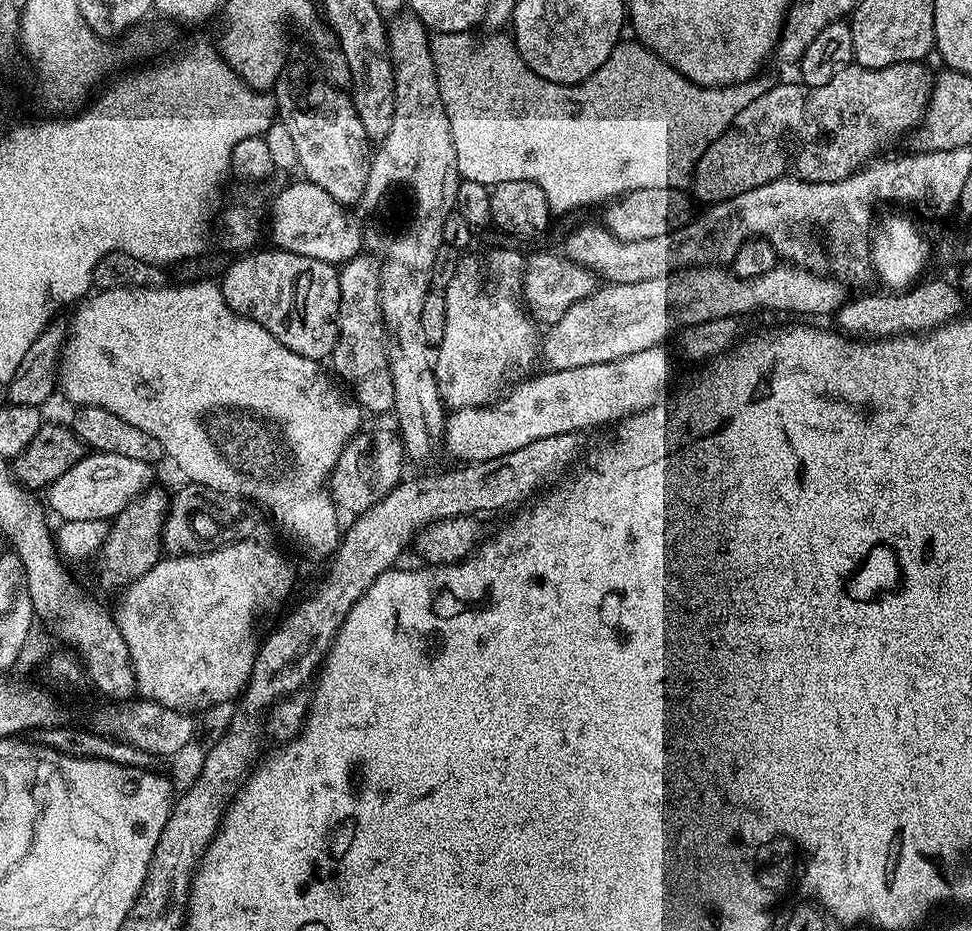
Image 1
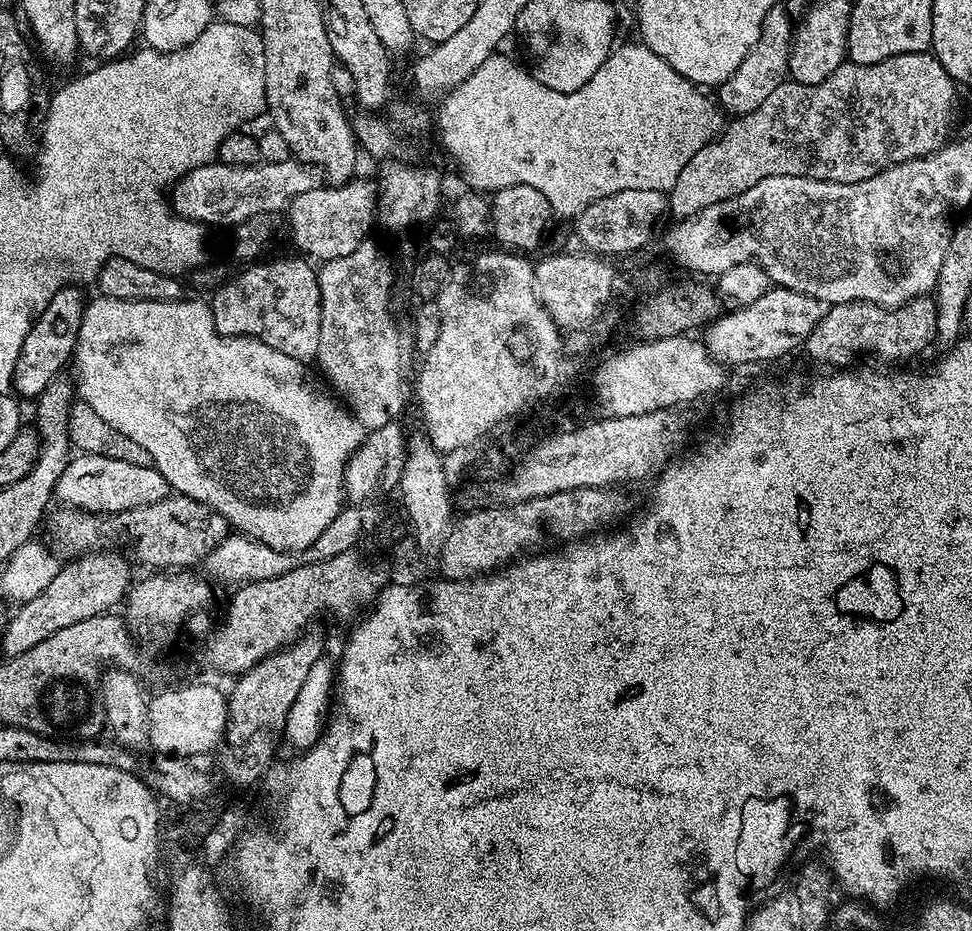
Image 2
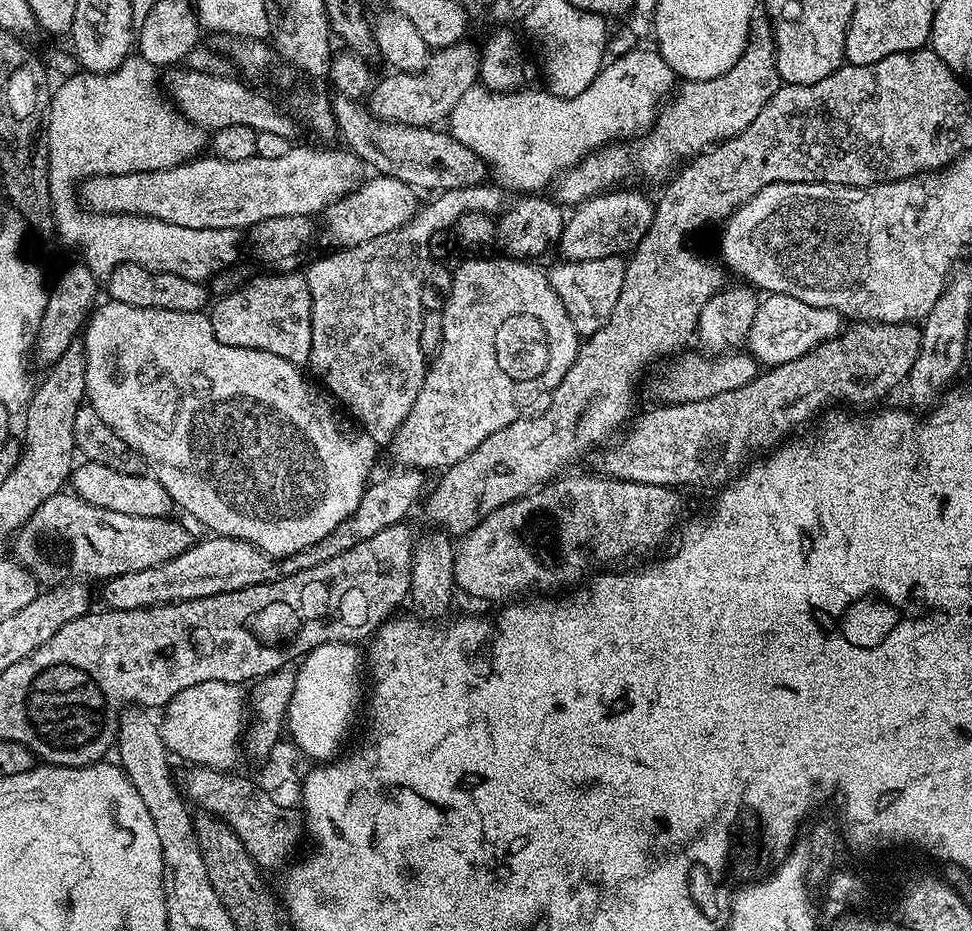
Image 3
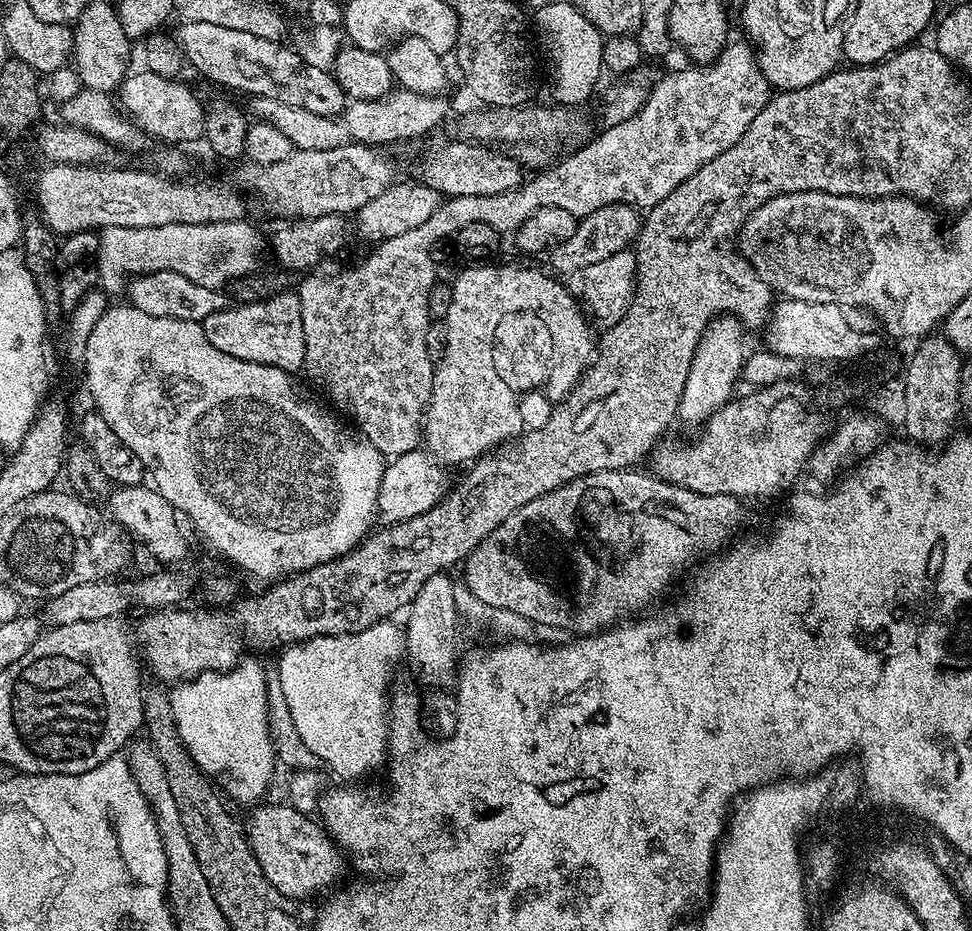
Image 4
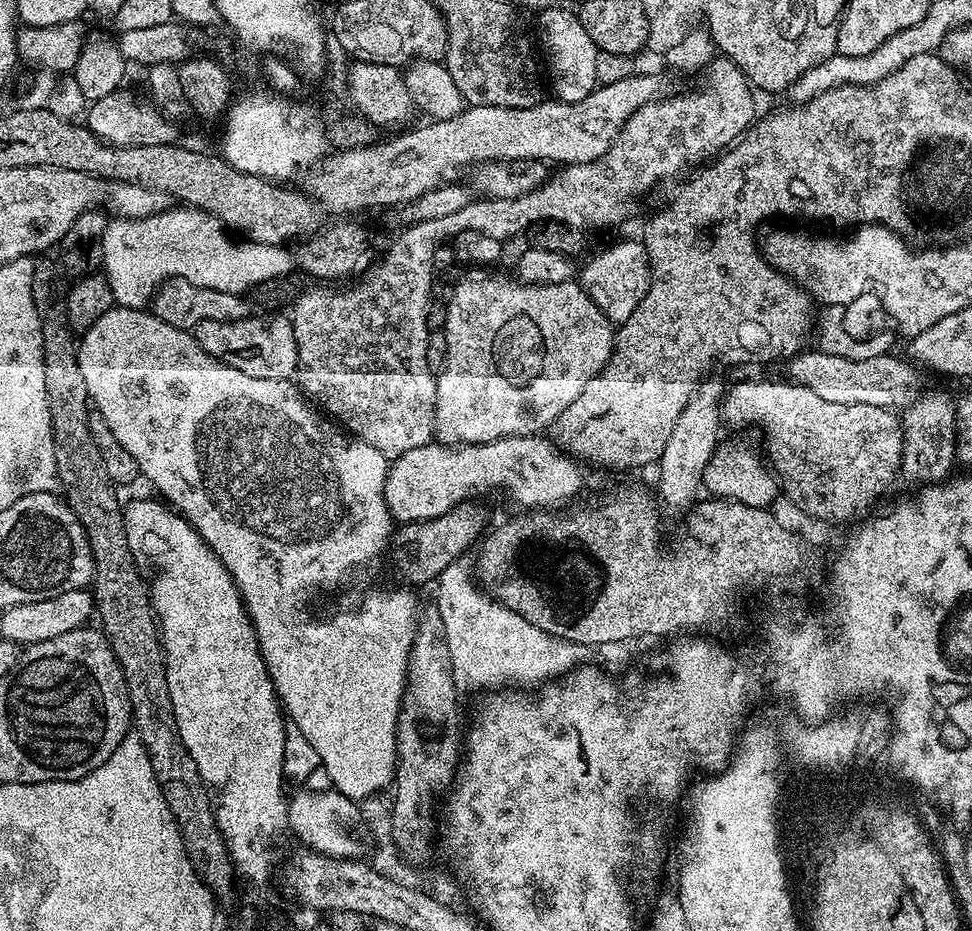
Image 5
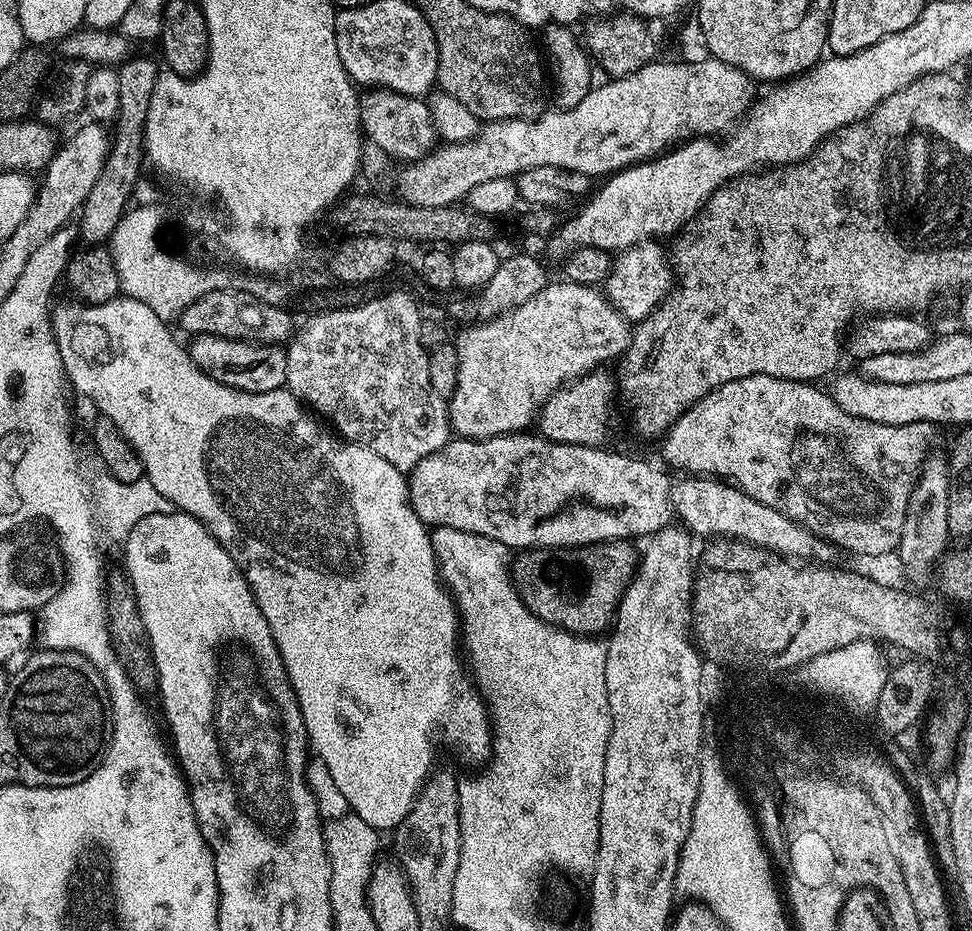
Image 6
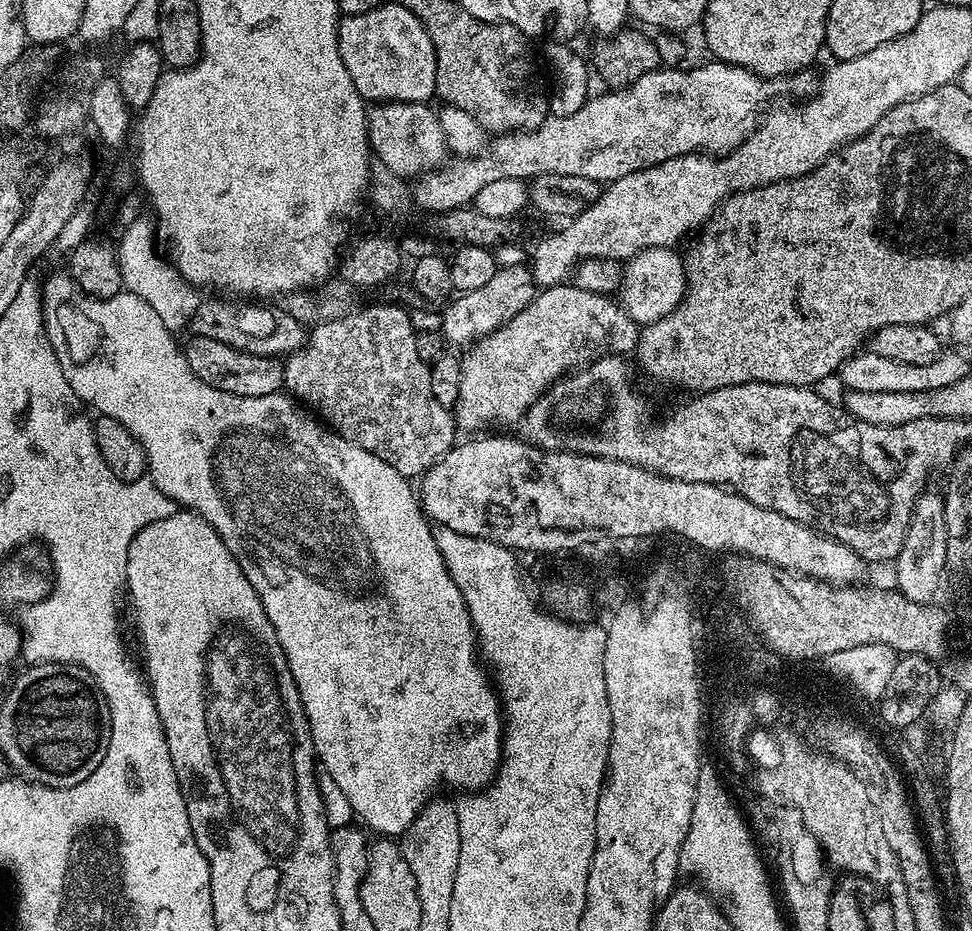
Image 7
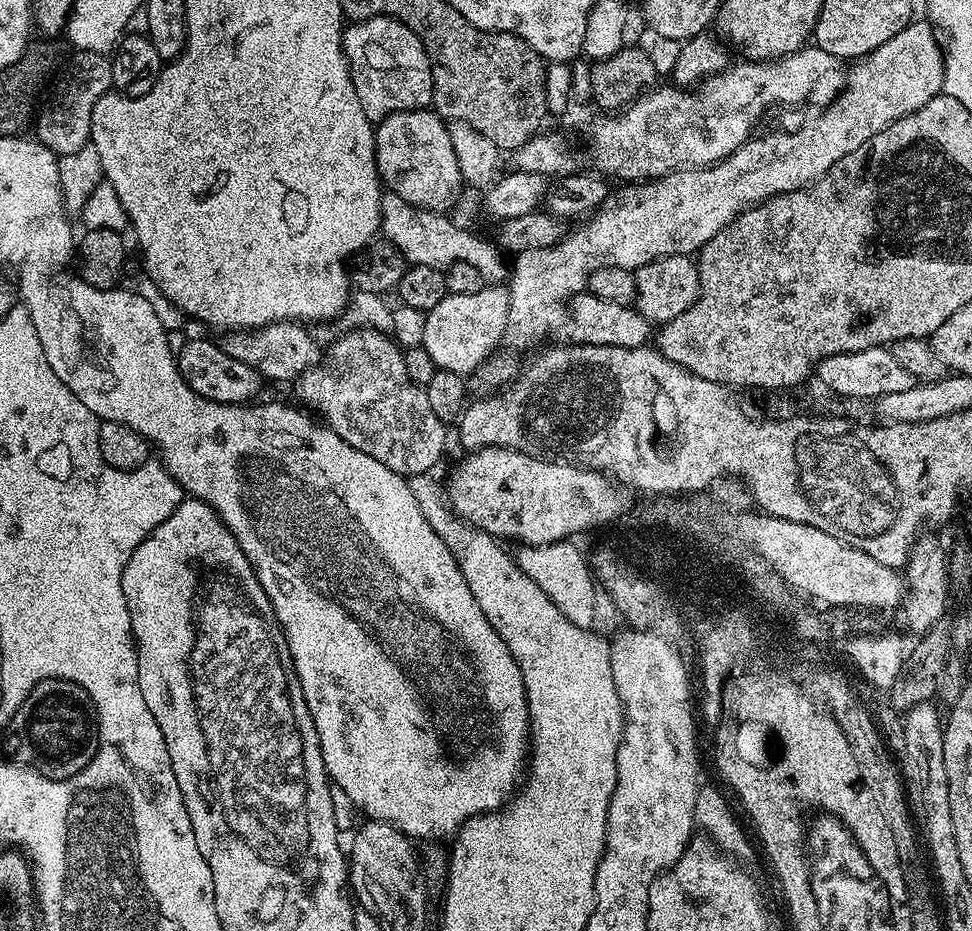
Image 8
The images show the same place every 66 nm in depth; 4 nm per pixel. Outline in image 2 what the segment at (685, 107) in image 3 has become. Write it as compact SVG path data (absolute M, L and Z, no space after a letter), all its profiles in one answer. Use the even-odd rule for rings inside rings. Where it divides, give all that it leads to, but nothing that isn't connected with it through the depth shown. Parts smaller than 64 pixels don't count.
M783 7L771 8L766 14L760 31L760 41L752 47L750 54L742 60L742 66L734 72L726 83L719 85L718 100L721 105L726 106L736 116L744 116L748 112L758 110L774 90L778 90L780 84L789 79L788 63L792 53L792 38L794 35L794 20L787 16Z

